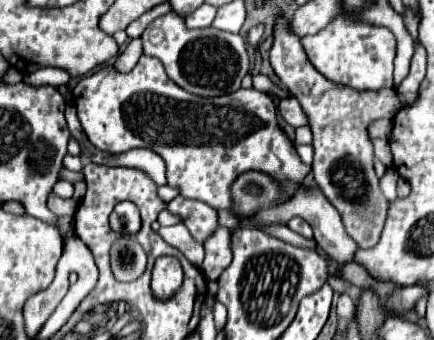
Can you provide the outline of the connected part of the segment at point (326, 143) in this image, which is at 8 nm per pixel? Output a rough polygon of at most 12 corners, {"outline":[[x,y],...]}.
{"outline":[[284,18],[270,64],[314,134],[314,180],[348,236],[374,248],[390,202],[368,126],[394,90],[330,84]]}

